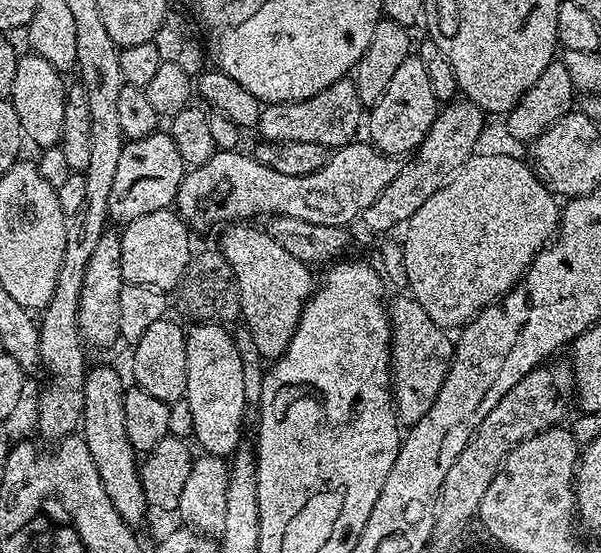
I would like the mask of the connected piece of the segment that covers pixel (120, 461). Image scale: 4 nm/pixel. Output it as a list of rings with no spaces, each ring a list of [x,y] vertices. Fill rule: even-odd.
[[[95,368],[92,372],[90,369],[86,373],[83,381],[81,437],[88,444],[94,465],[101,476],[101,483],[116,507],[117,514],[130,526],[138,526],[143,515],[148,515],[149,509],[139,477],[141,464],[135,447],[129,442],[129,434],[125,434],[124,391],[125,383],[111,368]]]

